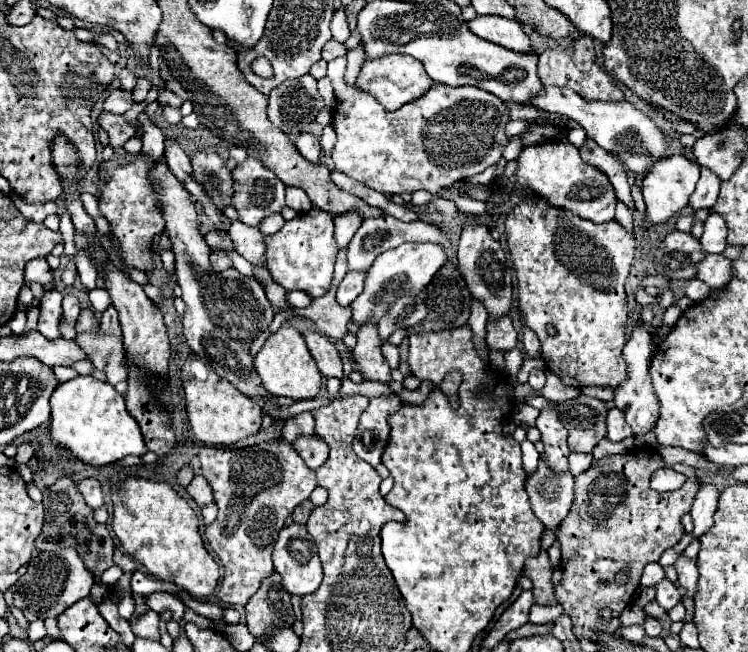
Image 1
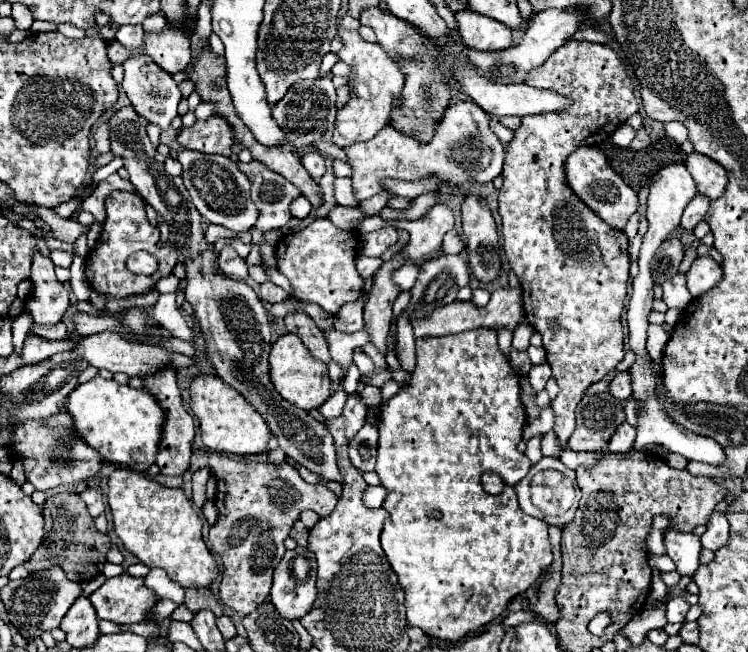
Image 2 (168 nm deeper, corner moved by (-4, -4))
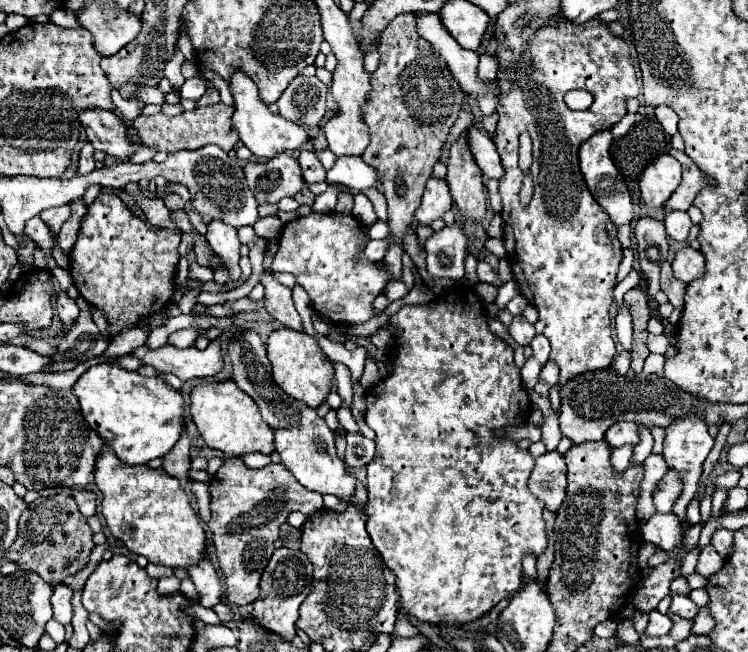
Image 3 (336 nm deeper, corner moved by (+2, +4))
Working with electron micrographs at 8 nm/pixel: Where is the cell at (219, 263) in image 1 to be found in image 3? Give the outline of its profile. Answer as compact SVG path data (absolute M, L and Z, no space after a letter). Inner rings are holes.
M210 222L208 224L208 234L206 234L212 250L222 258L222 262L230 270L230 280L240 278L240 240L236 236L236 228L224 224L224 222Z

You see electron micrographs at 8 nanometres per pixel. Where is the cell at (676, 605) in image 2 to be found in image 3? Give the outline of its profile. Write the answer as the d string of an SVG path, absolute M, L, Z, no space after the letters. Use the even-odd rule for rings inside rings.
M672 594L672 602L670 602L670 612L678 614L680 618L688 618L692 620L698 612L698 606L684 594Z

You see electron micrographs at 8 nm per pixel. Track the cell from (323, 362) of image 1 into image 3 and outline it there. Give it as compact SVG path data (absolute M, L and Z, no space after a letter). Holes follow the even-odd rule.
M264 270L264 276L260 278L260 282L262 282L264 288L266 288L266 296L264 296L264 300L266 300L266 310L268 310L284 328L292 328L292 330L304 332L304 328L302 328L302 318L300 318L300 314L296 312L296 306L294 306L290 288L278 284L278 282L270 276L270 270Z

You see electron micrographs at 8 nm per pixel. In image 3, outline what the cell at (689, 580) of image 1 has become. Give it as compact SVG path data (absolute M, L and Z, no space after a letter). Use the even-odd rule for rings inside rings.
M654 514L642 526L642 538L656 544L660 550L674 550L680 546L682 520L676 514Z

